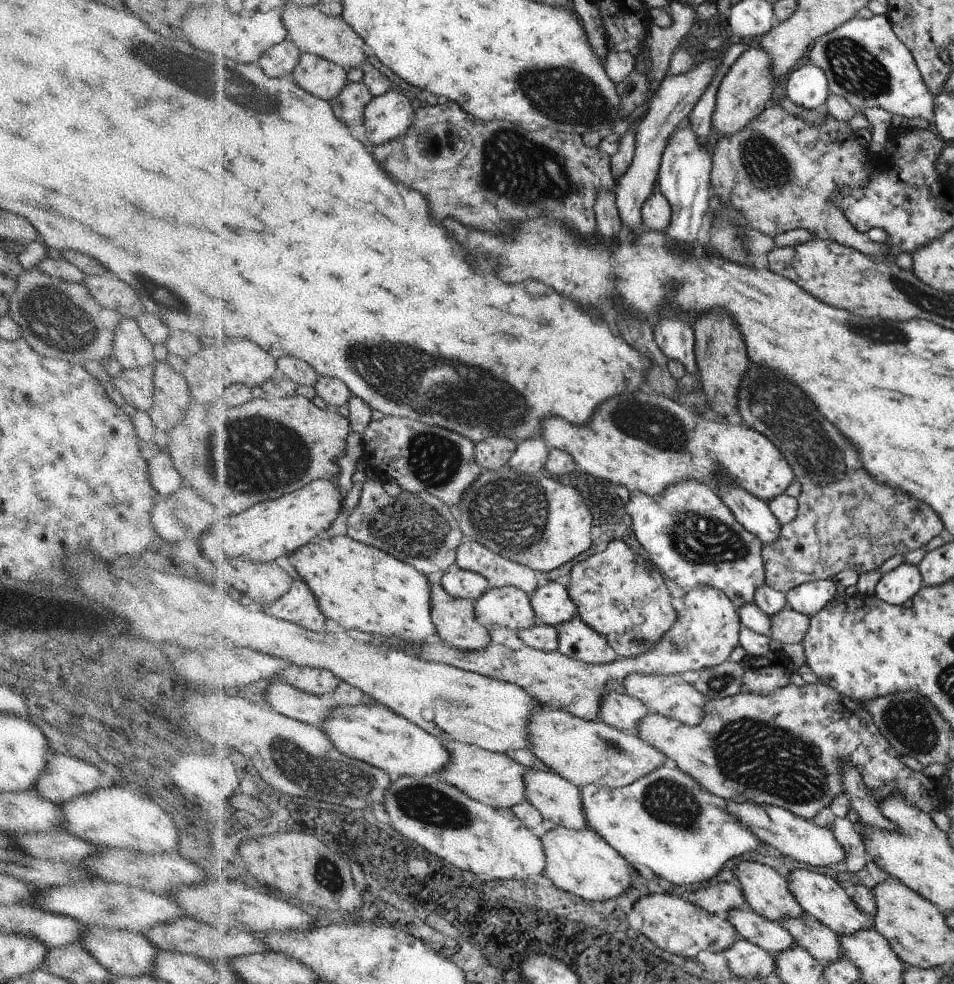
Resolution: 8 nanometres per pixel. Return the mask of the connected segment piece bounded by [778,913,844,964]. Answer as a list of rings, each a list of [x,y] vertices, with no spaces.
[[[805,913],[800,918],[782,918],[778,923],[791,931],[794,944],[800,945],[821,963],[832,964],[844,957],[839,935],[817,918]]]

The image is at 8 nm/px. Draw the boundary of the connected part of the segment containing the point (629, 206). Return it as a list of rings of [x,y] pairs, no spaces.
[[[710,58],[710,60],[704,60],[702,64],[692,67],[690,72],[665,75],[651,97],[647,113],[636,126],[635,156],[632,159],[631,168],[618,180],[618,184],[614,188],[618,214],[621,224],[624,224],[626,228],[638,232],[644,226],[642,208],[656,190],[660,162],[663,158],[664,148],[668,144],[668,138],[679,125],[688,120],[688,114],[692,112],[692,108],[696,106],[700,96],[710,86],[714,72],[716,72],[716,64],[718,64],[718,59]]]

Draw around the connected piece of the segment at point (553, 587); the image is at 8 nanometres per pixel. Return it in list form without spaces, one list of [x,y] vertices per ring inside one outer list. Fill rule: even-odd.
[[[548,581],[535,590],[532,606],[535,607],[538,623],[554,627],[571,621],[579,611],[570,592],[566,592],[563,583],[556,581]]]

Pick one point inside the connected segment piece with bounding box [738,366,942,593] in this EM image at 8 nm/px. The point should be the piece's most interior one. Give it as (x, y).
(846, 521)

